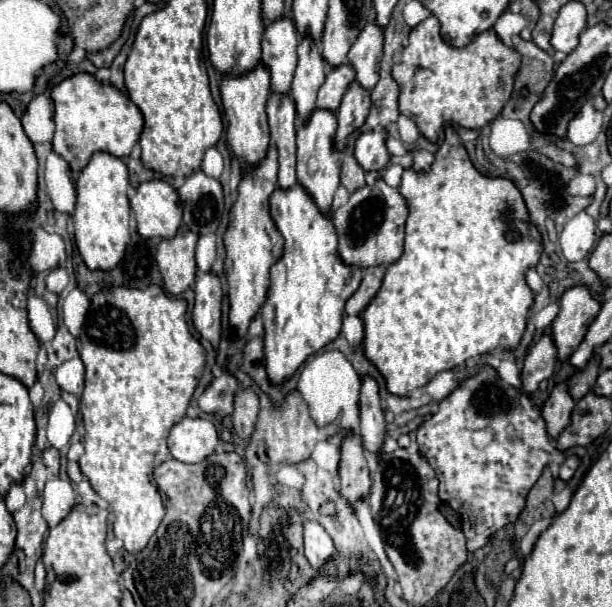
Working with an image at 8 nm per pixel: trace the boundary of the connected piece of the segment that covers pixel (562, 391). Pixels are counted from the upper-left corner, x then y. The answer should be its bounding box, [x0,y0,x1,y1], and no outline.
[542,383,574,439]

